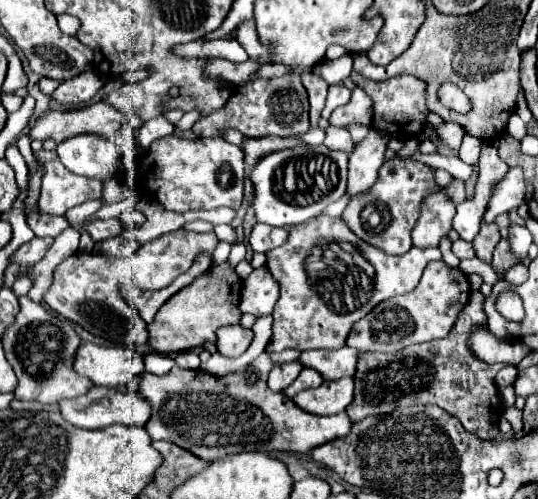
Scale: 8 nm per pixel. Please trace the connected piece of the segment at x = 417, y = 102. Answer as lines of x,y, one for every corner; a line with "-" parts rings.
352,72
350,78
354,80
354,84
358,88
362,88
374,102
374,118
372,118
372,126
376,126
376,130
386,132
392,138
400,138
400,140
410,140
416,138
424,126
424,112
426,112
426,100
424,100
424,90
426,90
426,82
422,82
420,78
414,76
392,76
384,82
374,82
366,76
362,76
360,72

